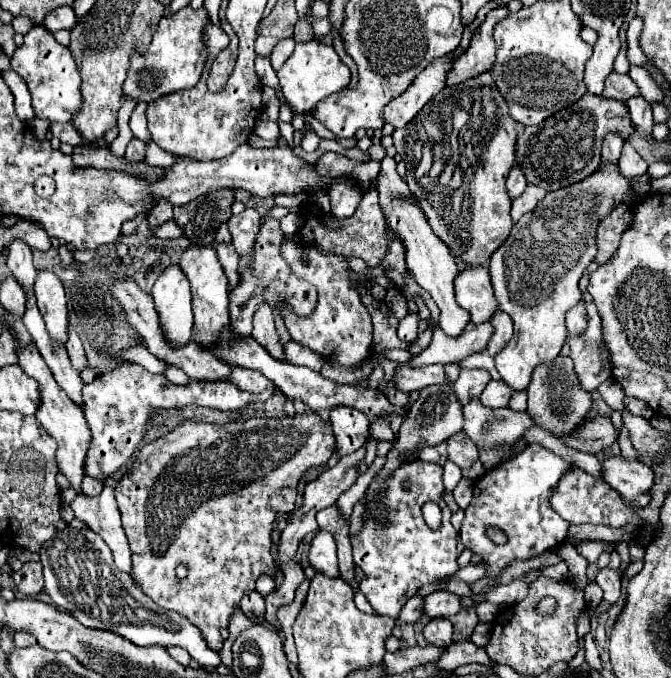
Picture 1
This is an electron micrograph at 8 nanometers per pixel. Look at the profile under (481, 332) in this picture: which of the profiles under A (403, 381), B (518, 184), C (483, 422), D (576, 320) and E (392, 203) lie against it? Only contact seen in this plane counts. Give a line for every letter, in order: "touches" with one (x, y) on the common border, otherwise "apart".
A: touches (421, 366)
B: apart
C: apart
D: apart
E: touches (438, 309)

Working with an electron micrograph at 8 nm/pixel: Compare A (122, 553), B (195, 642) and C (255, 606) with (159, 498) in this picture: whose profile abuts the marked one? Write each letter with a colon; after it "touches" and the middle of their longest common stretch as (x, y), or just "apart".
A: touches (124, 530)
B: touches (174, 611)
C: touches (243, 595)

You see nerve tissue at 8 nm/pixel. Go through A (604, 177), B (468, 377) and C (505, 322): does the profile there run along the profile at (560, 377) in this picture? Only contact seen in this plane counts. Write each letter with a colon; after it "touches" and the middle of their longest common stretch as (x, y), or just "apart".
A: touches (536, 366)
B: apart
C: apart

